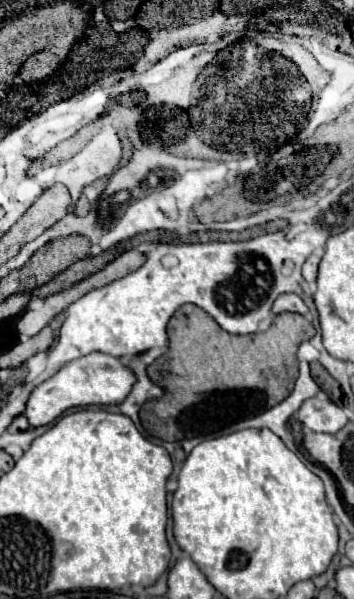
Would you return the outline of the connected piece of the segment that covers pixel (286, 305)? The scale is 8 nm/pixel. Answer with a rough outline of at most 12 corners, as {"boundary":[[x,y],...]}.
{"boundary":[[279,294],[273,314],[307,314],[307,306],[297,294]]}

